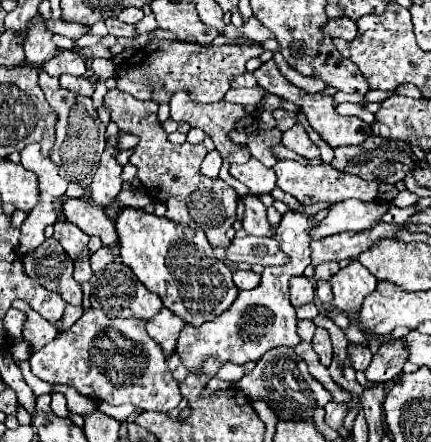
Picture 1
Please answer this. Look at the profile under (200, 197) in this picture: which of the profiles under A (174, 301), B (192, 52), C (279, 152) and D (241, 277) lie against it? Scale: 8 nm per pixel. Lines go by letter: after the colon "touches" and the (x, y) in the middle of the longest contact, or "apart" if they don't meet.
A: touches (191, 227)
B: touches (137, 98)
C: apart
D: apart

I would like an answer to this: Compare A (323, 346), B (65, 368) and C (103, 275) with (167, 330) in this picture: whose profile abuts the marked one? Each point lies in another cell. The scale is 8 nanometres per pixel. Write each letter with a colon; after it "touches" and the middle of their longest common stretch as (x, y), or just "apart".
A: apart
B: touches (154, 339)
C: touches (155, 313)

